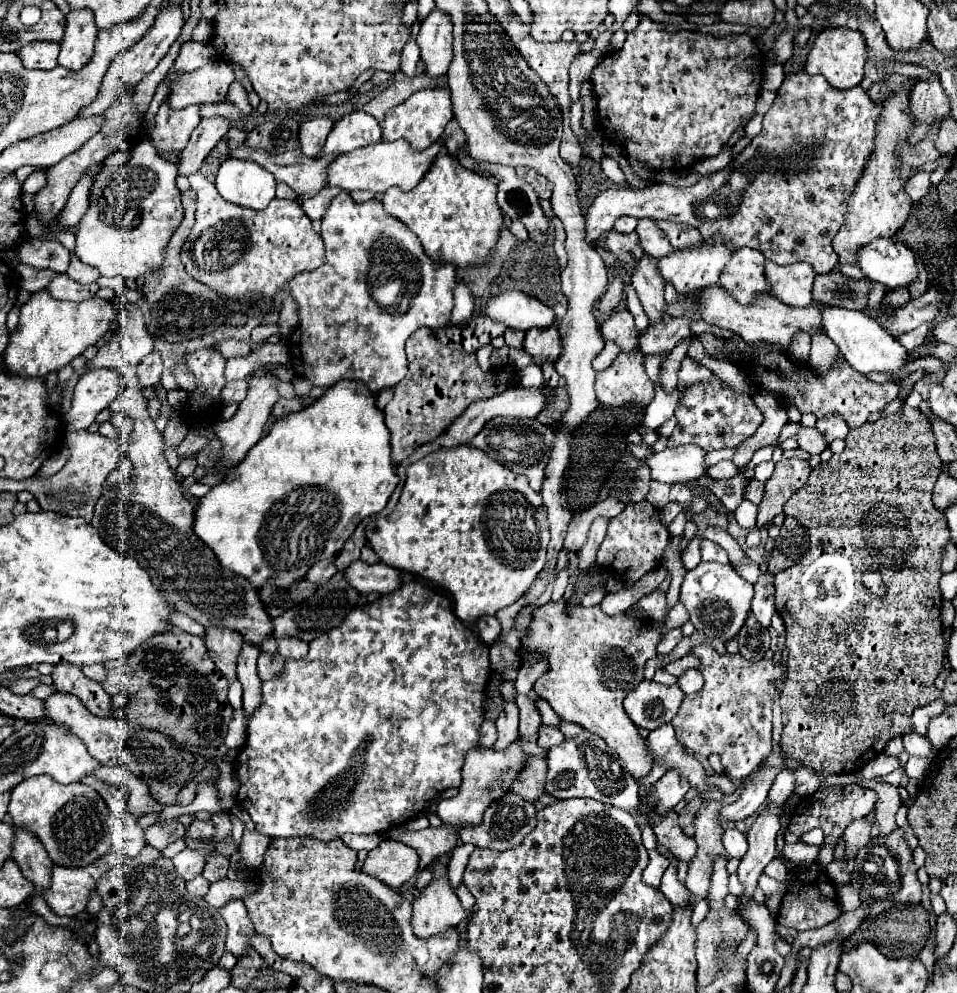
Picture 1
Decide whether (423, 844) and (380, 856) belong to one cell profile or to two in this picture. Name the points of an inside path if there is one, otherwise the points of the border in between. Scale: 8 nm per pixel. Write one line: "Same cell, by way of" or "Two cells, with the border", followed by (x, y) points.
Two cells, with the border (391, 837), (414, 848), (419, 856), (417, 872), (401, 887), (401, 890)

